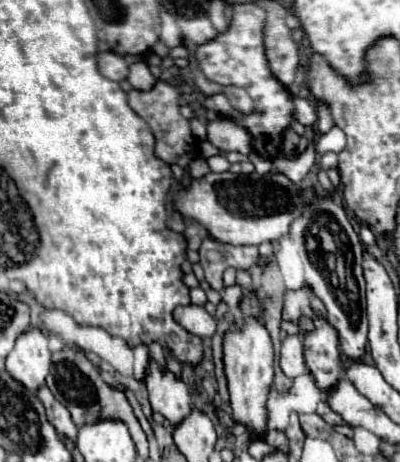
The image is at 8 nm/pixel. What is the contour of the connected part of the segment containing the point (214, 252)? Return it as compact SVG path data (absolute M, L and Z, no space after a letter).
M204 238L204 240L202 240L202 246L200 246L200 266L204 268L206 282L208 282L216 292L222 292L222 288L224 288L224 284L222 284L222 272L224 272L228 266L234 266L234 264L230 264L228 260L250 260L250 266L252 266L252 264L256 264L256 260L258 260L258 246L232 246L232 244L224 244L224 242L212 240L212 238Z

